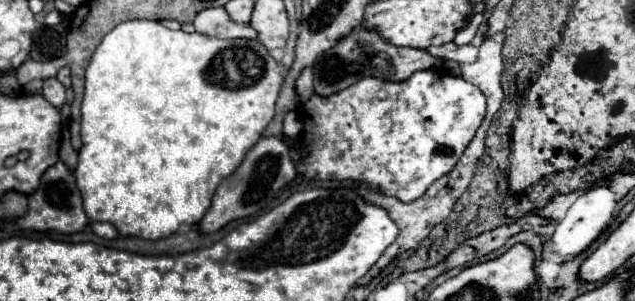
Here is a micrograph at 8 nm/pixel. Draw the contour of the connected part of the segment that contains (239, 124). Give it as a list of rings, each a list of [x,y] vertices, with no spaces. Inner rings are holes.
[[[134,19],[116,25],[96,47],[86,69],[86,91],[82,99],[82,149],[78,153],[76,179],[84,199],[84,209],[90,221],[108,221],[116,225],[120,235],[134,235],[140,239],[162,239],[178,231],[180,225],[198,223],[208,211],[216,187],[226,179],[244,159],[248,149],[260,139],[262,131],[274,117],[274,103],[278,99],[284,75],[278,73],[276,61],[258,39],[216,39],[204,33],[172,31],[158,21]]]

